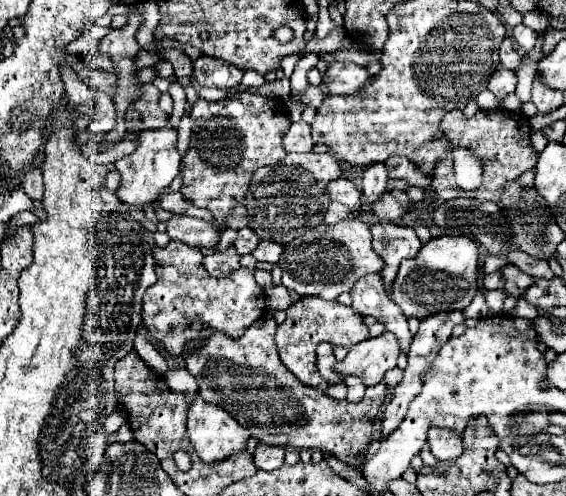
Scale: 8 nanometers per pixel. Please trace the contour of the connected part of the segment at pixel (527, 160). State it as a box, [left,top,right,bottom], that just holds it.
[442,110,538,200]

